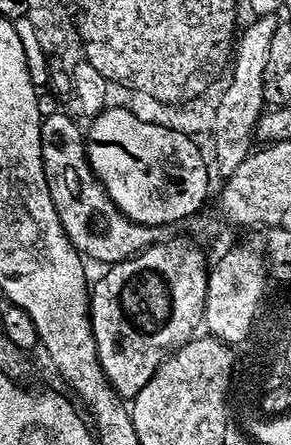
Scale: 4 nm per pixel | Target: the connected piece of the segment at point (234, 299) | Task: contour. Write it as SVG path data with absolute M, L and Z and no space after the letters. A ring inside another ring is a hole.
M224 252L219 262L210 266L207 275L207 294L205 295L205 311L203 325L210 336L226 343L238 346L247 338L245 333L248 321L251 321L252 310L255 309L256 297L259 297L260 286L263 285L256 256L249 252Z

